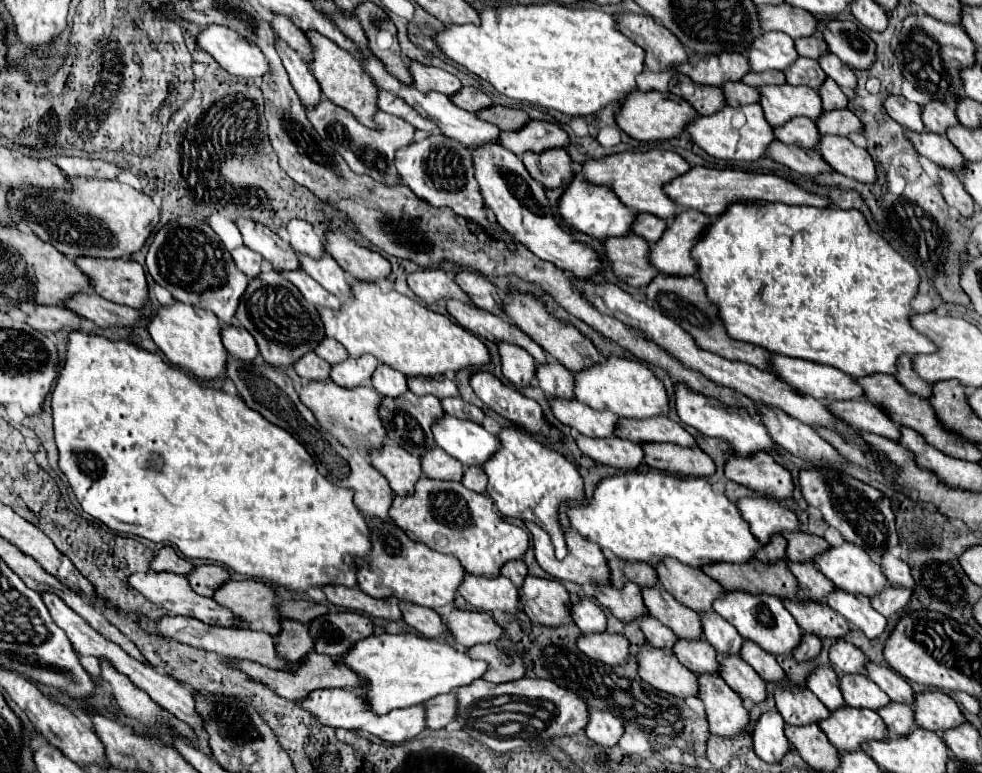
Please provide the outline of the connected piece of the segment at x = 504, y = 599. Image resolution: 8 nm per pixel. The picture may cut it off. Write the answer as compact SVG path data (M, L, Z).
M465 573L459 595L479 611L507 611L515 613L521 609L519 591L507 577L485 577Z

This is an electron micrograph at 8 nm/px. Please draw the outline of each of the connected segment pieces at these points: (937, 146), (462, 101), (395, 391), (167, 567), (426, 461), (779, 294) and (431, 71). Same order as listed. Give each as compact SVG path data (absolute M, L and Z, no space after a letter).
M905 131L905 135L907 139L911 139L919 155L931 159L937 165L945 165L945 169L951 169L957 173L957 169L961 169L961 163L965 163L963 155L957 151L957 147L953 147L953 143L945 135L937 135L929 131L923 131L923 133Z
M463 87L461 93L457 93L457 97L451 97L451 101L469 113L479 113L481 109L487 109L493 105L493 101L475 87Z
M377 365L373 377L373 387L379 395L383 397L399 397L401 393L405 393L407 387L407 379L401 377L401 373L397 373L395 369L389 369L389 365Z
M163 547L163 549L155 555L155 559L153 559L153 563L151 563L151 569L157 571L157 573L169 571L169 573L177 573L177 575L189 575L189 573L195 569L195 565L193 565L191 561L187 561L187 559L181 559L181 557L173 551L173 547Z
M429 449L429 453L421 455L421 471L423 475L431 479L441 479L441 481L461 481L463 465L449 457L443 449Z
M777 203L777 205L733 205L731 209L727 209L727 213L723 213L705 233L705 237L695 245L695 249L691 251L693 259L699 265L699 279L705 283L707 287L707 297L719 307L721 319L725 323L727 333L737 339L737 341L745 341L745 343L753 343L757 347L763 347L771 353L777 355L789 355L789 357L797 357L797 359L807 359L807 361L815 361L815 363L823 363L823 365L831 365L841 369L847 375L853 377L865 377L865 375L875 375L875 373L885 373L885 375L895 375L897 373L897 359L901 355L929 355L937 351L937 345L917 333L917 329L913 329L911 325L911 301L917 295L921 277L917 273L917 269L905 259L901 257L901 253L897 253L877 231L873 231L863 213L859 213L857 209L817 209L817 207L807 207L807 205L785 205L785 203Z
M411 61L409 65L411 73L413 73L413 81L415 81L415 87L421 91L421 93L431 93L431 91L437 91L437 93L443 93L447 97L455 95L463 85L461 81L443 71L443 69L435 69L435 67L425 67L421 63L415 63Z

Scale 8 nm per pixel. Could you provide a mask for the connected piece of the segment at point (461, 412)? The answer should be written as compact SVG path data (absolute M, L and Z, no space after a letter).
M445 397L445 399L441 399L441 407L449 415L469 419L469 421L475 421L475 423L483 423L483 419L485 419L485 415L479 407L463 401L461 397Z

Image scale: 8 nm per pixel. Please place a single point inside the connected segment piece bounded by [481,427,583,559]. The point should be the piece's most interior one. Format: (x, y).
(527, 480)

